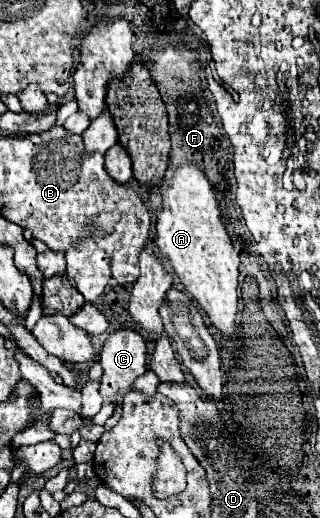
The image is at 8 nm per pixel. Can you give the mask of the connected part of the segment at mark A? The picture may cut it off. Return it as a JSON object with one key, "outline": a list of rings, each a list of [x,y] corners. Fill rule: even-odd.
{"outline":[[[181,164],[163,188],[163,210],[157,216],[157,248],[173,266],[183,290],[205,310],[209,322],[221,336],[231,340],[237,332],[239,316],[239,256],[221,222],[213,188],[193,164]]]}

